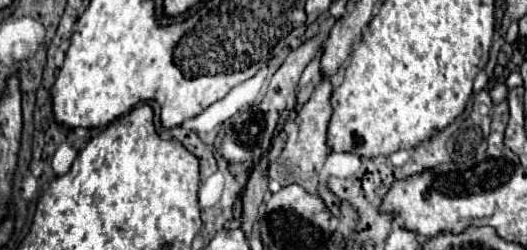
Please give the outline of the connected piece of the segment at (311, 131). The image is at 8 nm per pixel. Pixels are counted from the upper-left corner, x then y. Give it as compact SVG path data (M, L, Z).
M321 80L319 86L315 88L311 100L301 108L301 112L295 116L289 134L287 134L287 142L285 148L281 150L279 158L269 166L269 178L277 180L279 184L299 184L305 192L309 194L317 194L317 184L319 184L319 170L325 164L325 158L329 154L329 146L327 146L327 126L331 120L331 82L329 80Z

